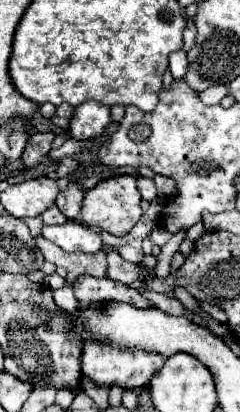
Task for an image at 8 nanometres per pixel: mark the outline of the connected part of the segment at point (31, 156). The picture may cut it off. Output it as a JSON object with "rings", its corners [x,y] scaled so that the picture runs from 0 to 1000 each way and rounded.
{"rings":[[[125,323],[108,362],[92,371],[92,396],[108,405],[158,400],[217,362],[217,342],[225,342],[225,323]]]}

